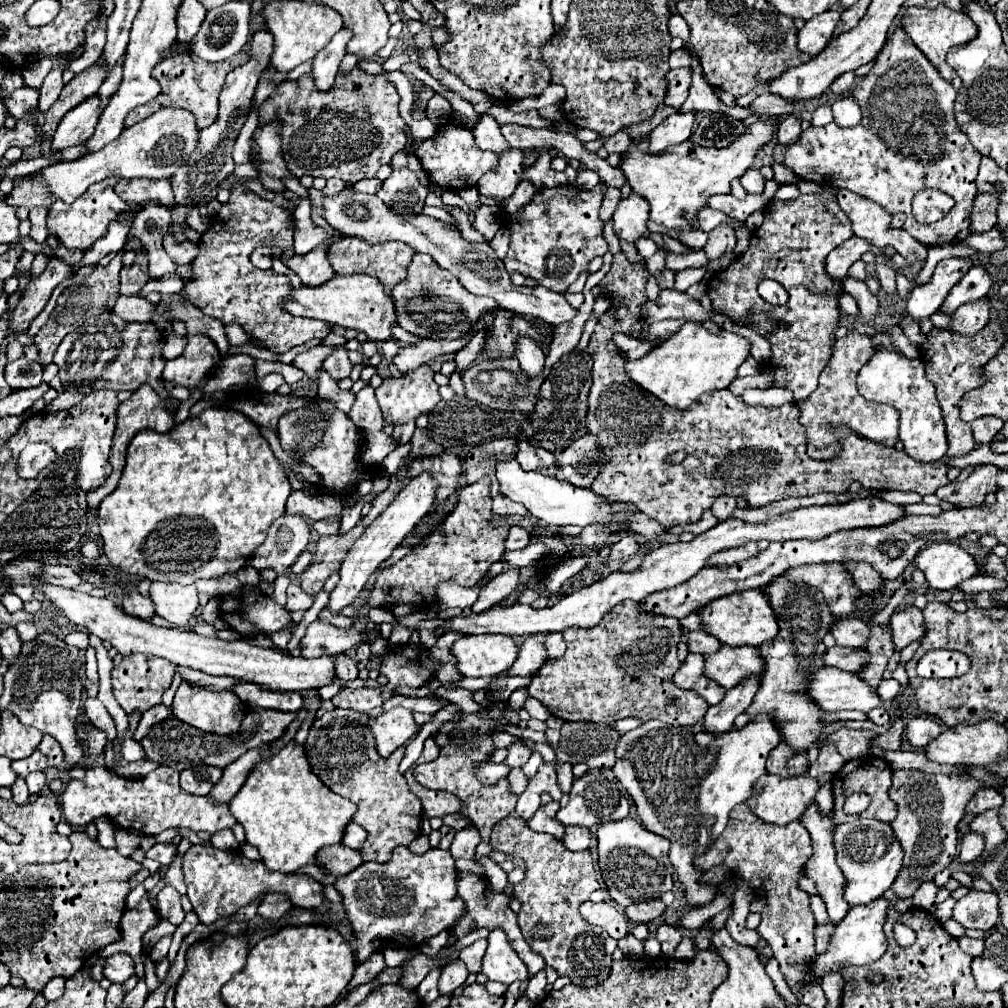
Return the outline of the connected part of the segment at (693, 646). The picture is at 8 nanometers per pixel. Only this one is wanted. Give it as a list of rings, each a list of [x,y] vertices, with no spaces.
[[[696,630],[696,632],[688,632],[688,652],[700,652],[700,654],[712,654],[712,652],[718,652],[720,650],[720,642],[702,632],[702,630]]]

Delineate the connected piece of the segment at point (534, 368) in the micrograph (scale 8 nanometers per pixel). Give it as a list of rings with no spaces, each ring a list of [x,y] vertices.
[[[520,338],[516,340],[516,354],[514,354],[518,360],[520,360],[520,368],[530,376],[540,376],[542,368],[544,368],[544,352],[542,348],[538,346],[536,340],[530,340],[530,338]]]

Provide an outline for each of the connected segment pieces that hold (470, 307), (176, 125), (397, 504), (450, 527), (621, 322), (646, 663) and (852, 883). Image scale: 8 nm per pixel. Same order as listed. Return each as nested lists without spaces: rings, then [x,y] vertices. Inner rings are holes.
[[[428,254],[412,256],[406,280],[402,280],[402,284],[392,290],[392,296],[398,312],[398,326],[420,338],[434,336],[438,340],[456,340],[468,336],[472,332],[474,320],[498,308],[494,300],[470,294],[458,282],[458,278],[454,278],[448,270],[438,268],[438,264]]]
[[[162,108],[154,112],[150,118],[134,124],[132,128],[124,128],[124,132],[104,148],[90,152],[76,160],[62,160],[48,168],[38,170],[36,174],[28,174],[20,184],[14,184],[12,192],[4,198],[8,206],[22,206],[26,210],[32,208],[50,208],[56,200],[72,204],[78,196],[86,192],[86,188],[94,182],[100,182],[108,176],[120,178],[170,178],[174,172],[186,164],[186,158],[196,148],[198,128],[194,126],[194,116],[188,110]]]
[[[422,474],[414,480],[410,480],[410,484],[394,498],[394,502],[364,530],[364,534],[354,542],[354,546],[348,550],[342,566],[340,566],[340,582],[338,586],[332,590],[330,594],[330,602],[326,604],[326,608],[336,616],[342,612],[342,608],[350,606],[360,590],[366,586],[366,582],[370,580],[370,576],[376,572],[376,568],[392,554],[392,550],[396,546],[400,546],[402,538],[406,534],[410,534],[414,530],[414,526],[418,524],[418,520],[422,516],[426,516],[432,510],[434,504],[434,492],[436,492],[438,484],[430,474]]]
[[[480,478],[478,482],[462,488],[458,492],[458,504],[454,512],[438,526],[430,536],[426,536],[426,544],[418,546],[414,554],[402,558],[396,566],[382,570],[376,576],[376,584],[370,592],[372,608],[392,608],[394,604],[414,604],[416,608],[428,608],[434,602],[434,590],[438,582],[454,580],[460,586],[474,586],[484,578],[488,568],[502,560],[504,556],[504,540],[508,536],[508,526],[494,528],[490,518],[494,516],[490,498],[490,478]]]
[[[624,252],[614,254],[610,272],[600,282],[600,288],[610,298],[610,312],[614,312],[614,318],[618,320],[618,326],[614,328],[602,328],[596,326],[594,334],[590,336],[588,352],[594,358],[594,386],[590,390],[588,398],[588,432],[598,436],[604,450],[614,450],[612,462],[602,468],[602,474],[594,480],[592,490],[598,495],[607,497],[615,502],[632,503],[638,506],[640,512],[654,518],[666,528],[696,522],[700,520],[702,512],[712,506],[712,502],[718,496],[744,496],[750,506],[766,506],[774,500],[786,498],[786,496],[810,496],[818,492],[832,492],[842,494],[848,490],[852,482],[860,482],[864,488],[874,490],[906,490],[906,492],[918,492],[920,496],[934,494],[940,486],[948,484],[948,468],[944,460],[940,462],[916,462],[908,454],[898,452],[896,448],[888,448],[884,444],[876,444],[870,440],[864,440],[856,436],[852,430],[838,428],[840,442],[842,442],[842,454],[834,460],[822,462],[814,460],[806,454],[806,430],[798,422],[800,410],[794,402],[778,406],[778,408],[764,408],[764,406],[748,406],[740,396],[734,396],[730,390],[718,390],[714,394],[708,394],[710,400],[698,398],[690,408],[676,410],[652,396],[650,392],[638,388],[626,372],[624,364],[626,358],[622,356],[620,348],[612,342],[614,334],[626,334],[630,336],[634,320],[642,320],[642,304],[648,300],[646,296],[646,280],[648,280],[646,260],[640,256],[636,264],[632,264]],[[640,436],[650,436],[650,442],[628,442],[628,440],[642,440]],[[678,448],[684,448],[688,452],[686,460],[680,464],[666,464],[666,456]]]
[[[624,600],[622,604],[616,604],[596,628],[566,628],[562,632],[564,642],[566,642],[566,654],[562,660],[556,662],[546,662],[534,676],[528,686],[528,694],[542,702],[552,716],[566,720],[566,722],[578,722],[578,720],[588,720],[588,722],[598,722],[598,724],[612,724],[620,718],[640,718],[640,720],[662,720],[672,726],[694,726],[698,724],[706,710],[708,704],[702,700],[702,696],[694,692],[680,690],[674,686],[672,678],[674,672],[678,670],[678,656],[676,656],[676,646],[680,642],[682,628],[676,618],[666,618],[666,616],[652,616],[646,612],[640,612],[638,604],[632,600]]]
[[[850,820],[846,824],[838,824],[834,828],[834,846],[836,846],[836,862],[844,872],[846,886],[844,898],[850,906],[868,904],[880,898],[896,880],[902,870],[904,850],[894,838],[894,830],[890,824],[880,820]]]

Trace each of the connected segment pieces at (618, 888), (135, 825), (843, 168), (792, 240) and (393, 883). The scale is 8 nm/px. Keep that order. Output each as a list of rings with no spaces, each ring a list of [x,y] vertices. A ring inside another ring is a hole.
[[[624,818],[620,822],[600,824],[596,830],[596,840],[600,872],[616,904],[630,906],[634,902],[648,902],[672,890],[672,864],[668,860],[670,842],[666,838],[648,832],[634,818]]]
[[[102,766],[90,768],[82,780],[68,782],[62,794],[64,818],[72,826],[86,826],[92,820],[106,816],[118,828],[136,830],[148,836],[156,836],[168,828],[188,828],[194,832],[206,830],[214,834],[222,828],[232,828],[236,824],[226,804],[214,804],[206,796],[192,796],[184,792],[180,788],[179,776],[179,772],[168,766],[158,766],[156,770],[138,780],[122,778]]]
[[[896,26],[896,30],[876,56],[872,70],[852,88],[852,96],[862,108],[862,120],[852,128],[840,128],[836,122],[830,122],[822,128],[810,126],[798,136],[794,144],[786,148],[784,164],[802,180],[856,192],[878,202],[890,214],[906,212],[908,220],[904,230],[926,246],[942,246],[952,242],[960,230],[966,230],[970,226],[970,204],[978,194],[976,174],[982,158],[980,152],[964,136],[964,132],[956,126],[952,112],[956,90],[952,88],[952,84],[948,84],[942,74],[930,64],[930,60],[926,60],[926,56],[916,48],[904,28]],[[922,188],[938,188],[954,196],[956,200],[954,208],[934,224],[918,224],[910,212],[910,202]]]
[[[828,192],[820,194],[800,194],[796,200],[772,200],[764,208],[764,224],[754,230],[750,246],[744,254],[740,254],[726,270],[718,272],[712,276],[708,284],[708,296],[712,298],[712,306],[716,310],[722,310],[734,320],[752,316],[756,314],[766,314],[772,320],[778,320],[778,330],[768,336],[768,342],[772,346],[772,370],[774,370],[774,386],[782,386],[793,392],[794,401],[804,400],[810,392],[813,392],[818,386],[818,379],[822,368],[826,366],[830,354],[832,354],[832,344],[834,344],[834,332],[838,328],[838,294],[842,292],[842,284],[836,280],[830,280],[830,276],[824,270],[826,254],[840,246],[845,239],[854,236],[852,226],[848,216],[842,212],[838,202],[828,196]],[[764,280],[776,280],[780,282],[786,292],[790,294],[788,302],[784,306],[772,306],[764,302],[758,296],[758,284]]]
[[[396,846],[388,862],[364,862],[348,876],[340,876],[334,884],[342,896],[346,916],[352,924],[358,948],[358,964],[376,952],[374,940],[398,942],[414,950],[424,940],[450,928],[462,914],[464,902],[456,892],[456,866],[448,850],[428,850],[422,856],[412,854],[406,846]]]

